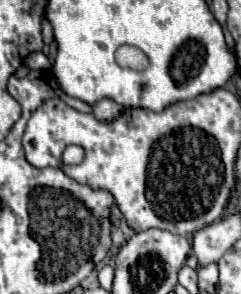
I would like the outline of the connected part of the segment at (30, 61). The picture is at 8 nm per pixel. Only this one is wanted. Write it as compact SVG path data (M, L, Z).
M41 51L31 53L24 60L24 65L30 70L51 69L51 64L48 58Z

